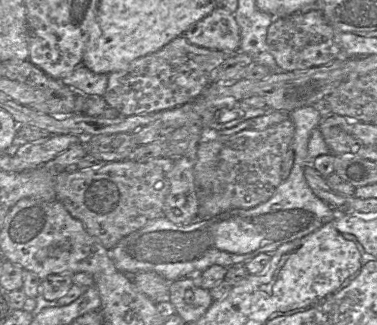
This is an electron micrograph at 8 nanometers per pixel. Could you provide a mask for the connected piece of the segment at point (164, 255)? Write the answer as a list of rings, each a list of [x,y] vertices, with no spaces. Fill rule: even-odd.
[[[312,106],[298,108],[289,113],[294,124],[294,136],[290,148],[294,151],[294,163],[288,178],[280,183],[273,196],[266,202],[249,209],[232,209],[208,219],[197,218],[188,225],[174,224],[160,216],[147,222],[139,230],[123,237],[115,247],[108,250],[114,266],[120,272],[133,275],[153,271],[169,282],[193,276],[212,265],[229,268],[243,265],[260,253],[273,253],[281,245],[302,238],[335,219],[338,215],[318,198],[304,177],[304,169],[309,165],[308,143],[312,131],[318,128],[323,115]]]

